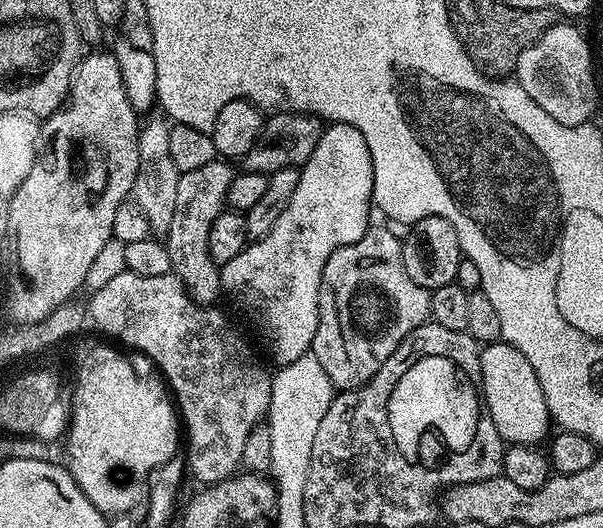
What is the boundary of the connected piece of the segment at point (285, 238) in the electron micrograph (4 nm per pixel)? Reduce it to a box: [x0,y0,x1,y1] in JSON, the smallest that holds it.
[219,123,373,365]

